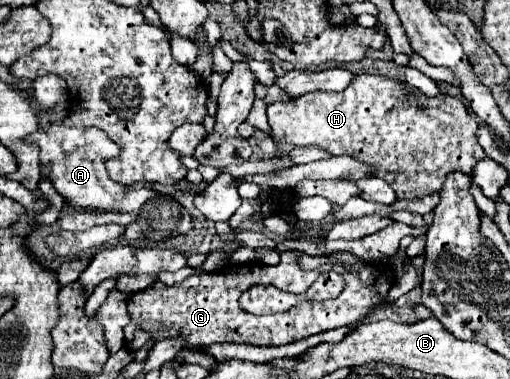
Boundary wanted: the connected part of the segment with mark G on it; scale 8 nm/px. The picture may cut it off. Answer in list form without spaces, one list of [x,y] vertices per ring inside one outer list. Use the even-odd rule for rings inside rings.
[[[284,251],[280,253],[280,263],[276,267],[268,267],[264,263],[244,263],[232,267],[226,265],[224,271],[214,271],[214,273],[196,273],[186,277],[180,283],[174,285],[164,285],[160,281],[152,283],[150,287],[134,293],[128,297],[128,311],[132,321],[126,325],[126,347],[128,349],[138,349],[146,345],[150,339],[164,339],[164,337],[174,337],[176,331],[186,333],[188,337],[188,349],[194,347],[208,347],[212,343],[222,343],[222,341],[232,341],[232,343],[250,343],[250,345],[286,345],[322,331],[330,331],[336,327],[352,327],[356,325],[362,317],[370,315],[374,307],[384,305],[388,291],[396,283],[394,277],[394,267],[390,263],[362,263],[362,267],[354,273],[346,269],[340,263],[326,263],[326,271],[336,269],[344,279],[346,279],[346,289],[340,293],[340,297],[332,301],[300,301],[298,305],[290,307],[284,313],[274,313],[274,315],[264,315],[256,317],[250,313],[244,313],[238,305],[238,297],[252,285],[274,285],[279,289],[289,293],[302,293],[308,289],[308,285],[314,283],[318,277],[318,269],[304,271],[298,261],[298,251]],[[140,321],[156,321],[164,323],[162,329],[166,329],[166,323],[174,323],[166,331],[150,333],[140,329]]]

